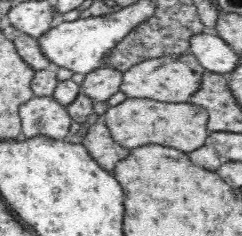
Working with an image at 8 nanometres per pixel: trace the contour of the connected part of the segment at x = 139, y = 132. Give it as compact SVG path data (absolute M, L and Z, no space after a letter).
M129 98L116 106L109 107L101 118L106 123L114 141L123 148L139 148L143 144L171 146L183 152L201 148L209 136L207 132L208 112L187 104L151 100L150 98Z

